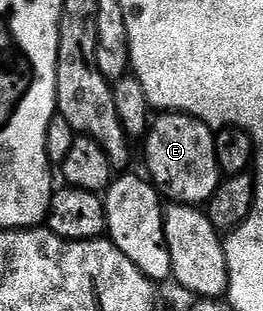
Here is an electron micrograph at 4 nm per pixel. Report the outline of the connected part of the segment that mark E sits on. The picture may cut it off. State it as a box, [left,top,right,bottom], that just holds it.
[145,111,221,207]

